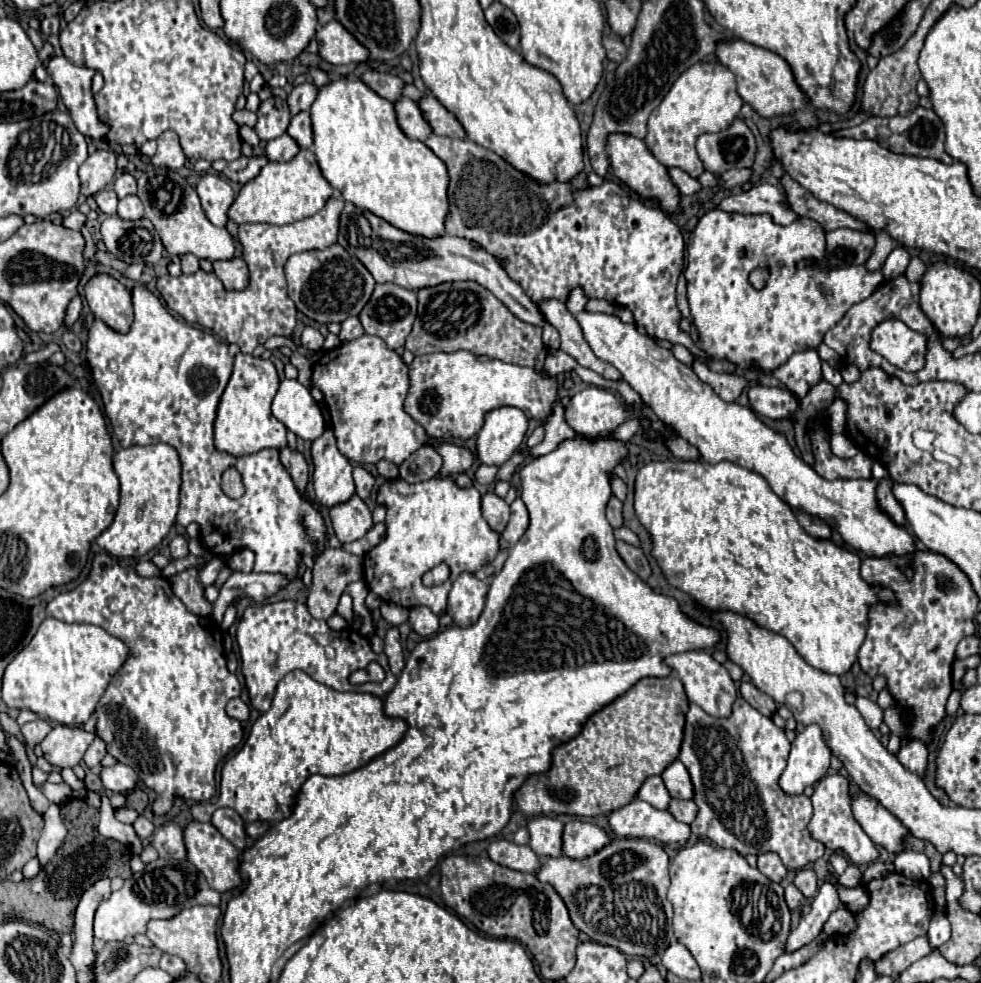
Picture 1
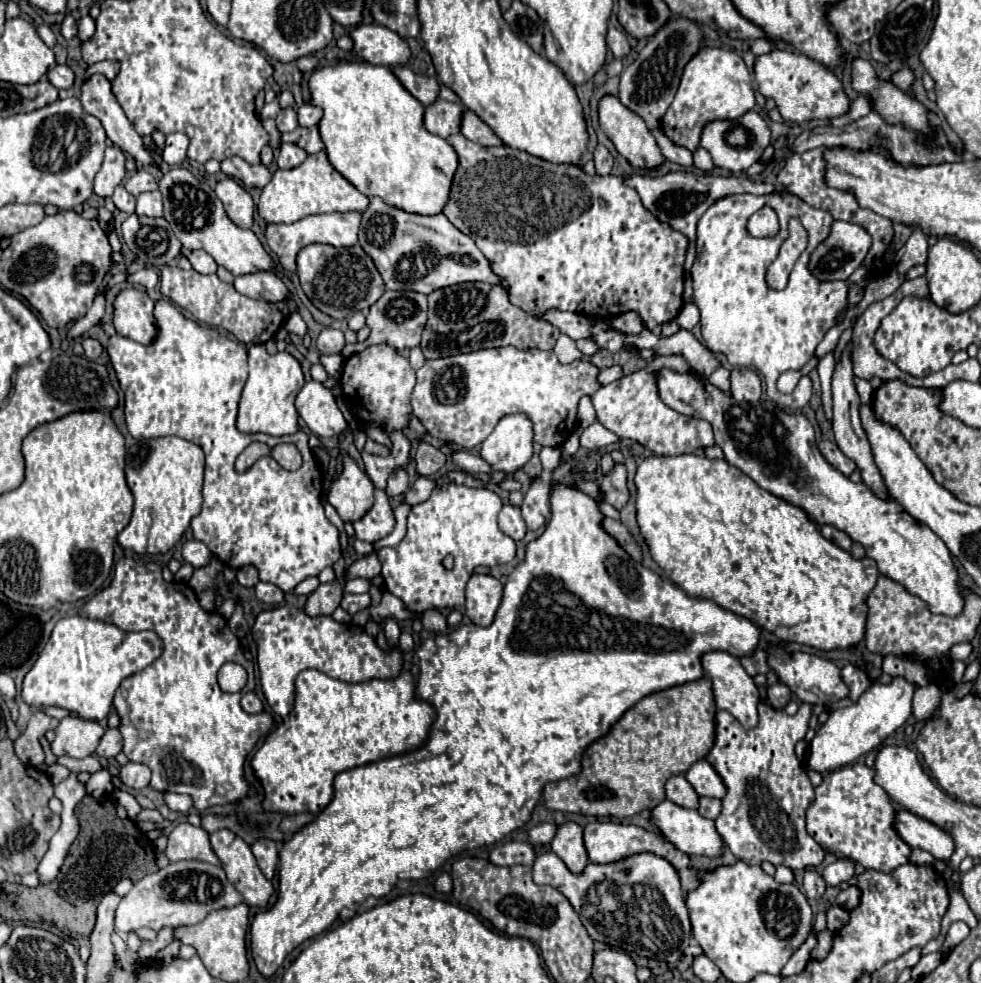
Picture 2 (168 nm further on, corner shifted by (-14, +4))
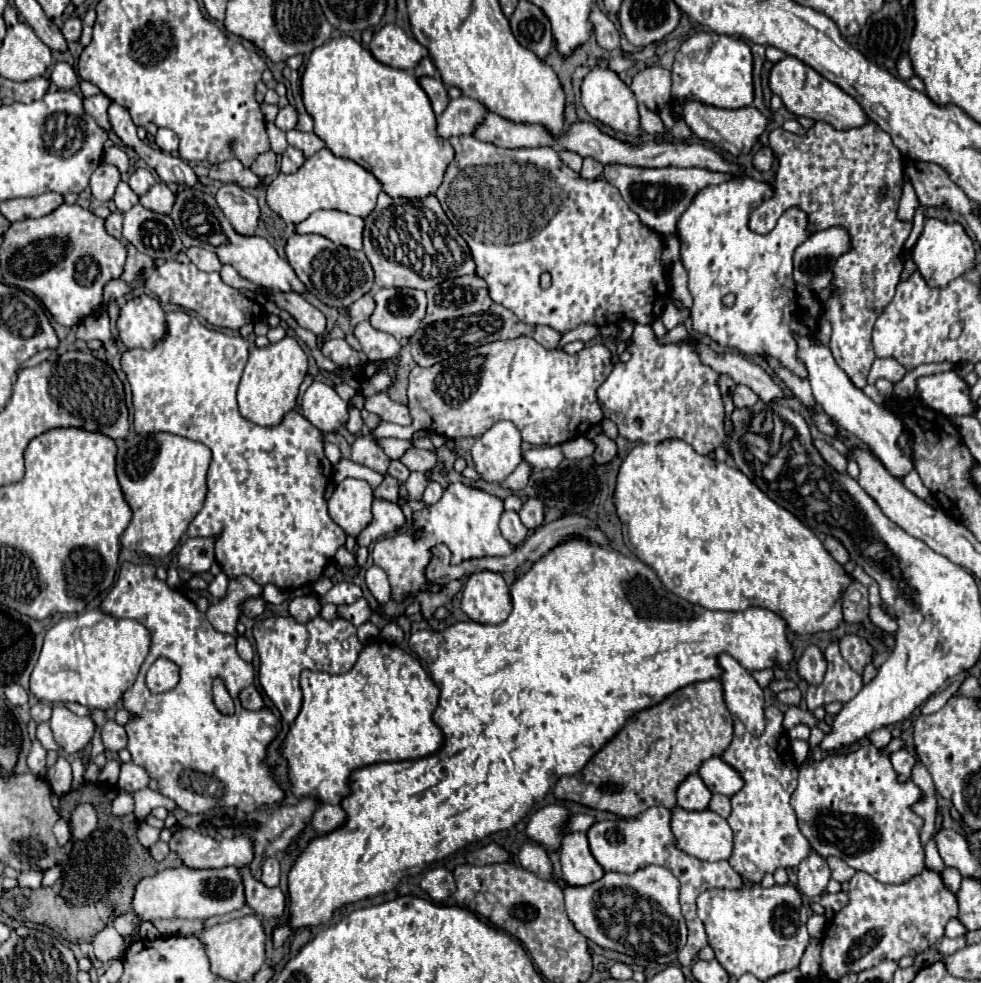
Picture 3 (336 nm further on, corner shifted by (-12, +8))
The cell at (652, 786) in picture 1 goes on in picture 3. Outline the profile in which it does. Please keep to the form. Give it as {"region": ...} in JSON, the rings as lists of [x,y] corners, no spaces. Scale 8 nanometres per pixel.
{"region":[[[690,774],[676,790],[678,806],[684,810],[706,810],[712,792],[704,786],[698,774]]]}

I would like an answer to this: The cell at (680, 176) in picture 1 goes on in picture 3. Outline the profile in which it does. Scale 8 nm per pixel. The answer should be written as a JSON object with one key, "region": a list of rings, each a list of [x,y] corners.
{"region":[[[638,104],[640,110],[640,122],[642,122],[642,130],[652,134],[652,136],[664,136],[668,130],[662,122],[662,118],[656,112],[650,112],[644,104]]]}

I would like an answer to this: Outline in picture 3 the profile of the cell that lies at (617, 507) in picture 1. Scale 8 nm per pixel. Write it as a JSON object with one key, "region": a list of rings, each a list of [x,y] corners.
{"region":[[[598,434],[594,438],[596,442],[596,452],[594,452],[594,460],[598,464],[608,464],[610,460],[616,458],[616,444],[606,436],[606,434]]]}

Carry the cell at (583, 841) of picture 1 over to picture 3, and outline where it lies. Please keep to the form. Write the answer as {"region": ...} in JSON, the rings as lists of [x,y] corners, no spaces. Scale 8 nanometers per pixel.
{"region":[[[664,806],[648,808],[644,814],[640,814],[638,818],[630,818],[630,820],[620,818],[620,820],[594,822],[588,830],[588,844],[590,844],[590,850],[596,858],[596,862],[606,872],[630,874],[638,868],[648,866],[648,864],[660,864],[660,866],[668,868],[670,872],[674,872],[674,876],[682,884],[680,904],[682,904],[684,918],[688,922],[688,942],[678,954],[678,960],[682,966],[688,966],[696,958],[696,952],[708,944],[704,924],[696,916],[696,898],[708,888],[716,888],[716,886],[718,888],[738,888],[738,886],[742,886],[740,874],[732,870],[728,860],[706,862],[706,860],[698,860],[694,856],[688,856],[686,852],[676,848],[676,840],[674,840],[674,834],[670,830],[670,810]]]}

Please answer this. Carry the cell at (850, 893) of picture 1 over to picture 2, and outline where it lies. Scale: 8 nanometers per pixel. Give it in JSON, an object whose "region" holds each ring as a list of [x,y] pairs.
{"region":[[[850,886],[848,890],[844,890],[836,896],[836,904],[842,906],[844,910],[856,908],[856,904],[860,904],[860,890],[856,886]]]}

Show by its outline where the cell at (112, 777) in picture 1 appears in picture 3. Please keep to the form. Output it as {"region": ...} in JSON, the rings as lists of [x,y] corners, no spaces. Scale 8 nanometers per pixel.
{"region":[[[124,762],[122,768],[120,768],[120,780],[118,780],[118,786],[120,788],[126,788],[130,792],[136,792],[136,790],[142,790],[146,788],[150,782],[150,776],[146,774],[146,770],[134,762]]]}

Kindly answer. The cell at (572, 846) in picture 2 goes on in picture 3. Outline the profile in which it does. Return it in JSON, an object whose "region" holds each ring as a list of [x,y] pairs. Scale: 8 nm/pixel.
{"region":[[[584,832],[566,834],[562,838],[562,848],[558,854],[562,864],[562,876],[572,886],[586,886],[604,874],[602,866],[588,850],[588,840]]]}

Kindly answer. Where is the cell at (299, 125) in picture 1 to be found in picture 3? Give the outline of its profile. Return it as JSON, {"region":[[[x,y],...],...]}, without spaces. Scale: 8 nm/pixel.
{"region":[[[290,130],[286,132],[286,140],[290,146],[298,148],[304,152],[306,158],[310,158],[314,152],[322,150],[326,144],[314,134],[314,132],[300,132],[300,130]]]}

